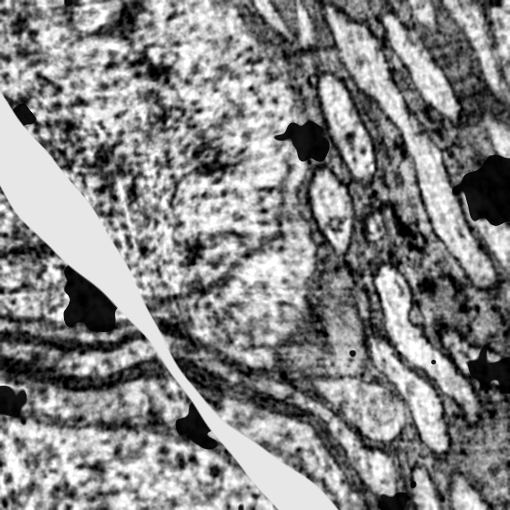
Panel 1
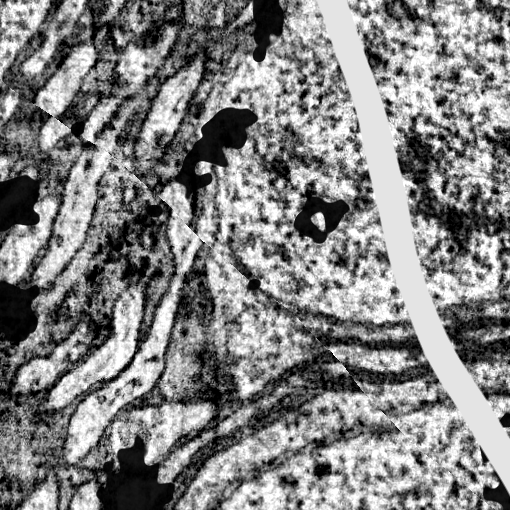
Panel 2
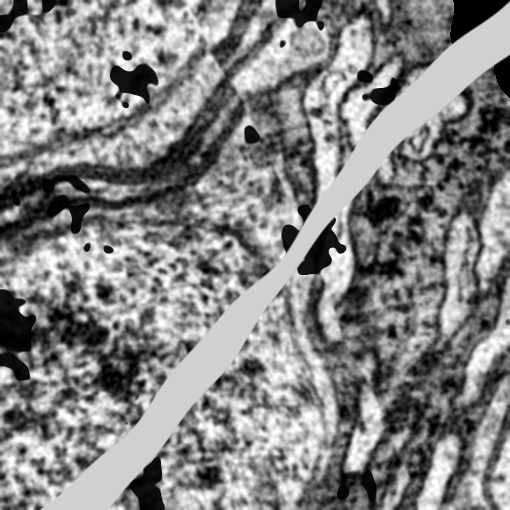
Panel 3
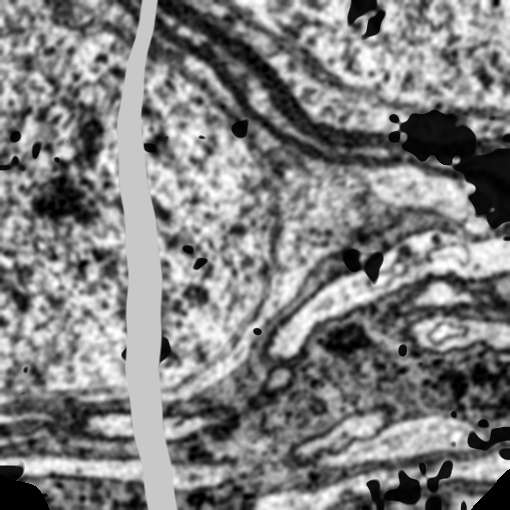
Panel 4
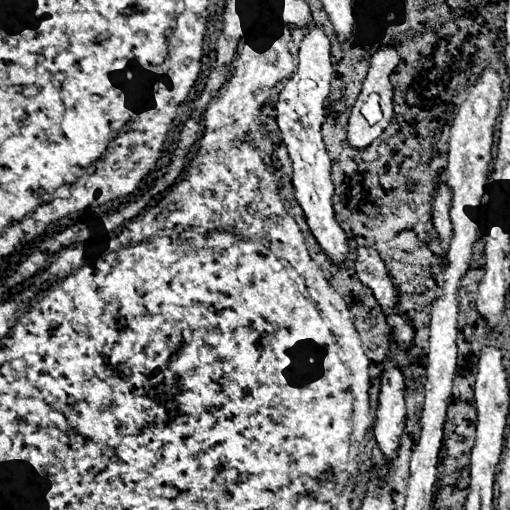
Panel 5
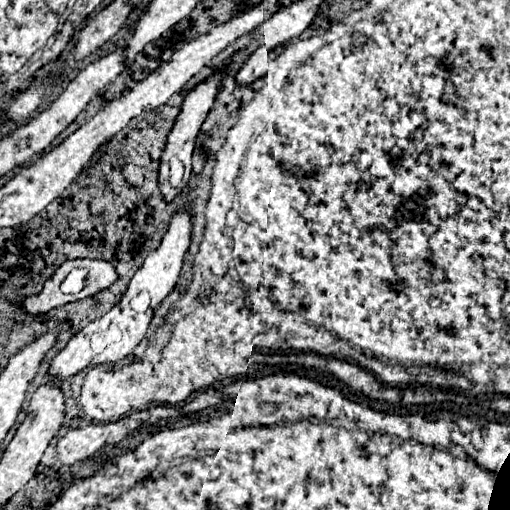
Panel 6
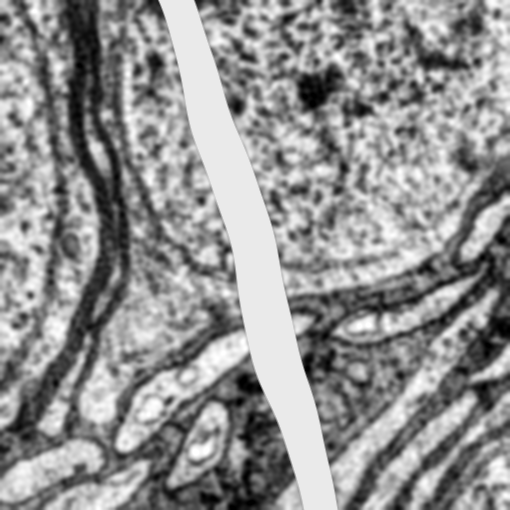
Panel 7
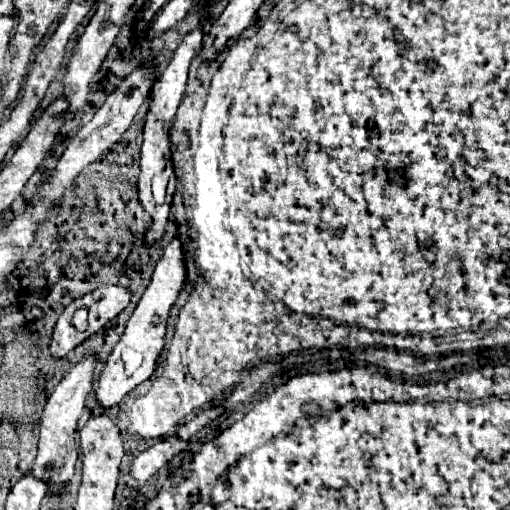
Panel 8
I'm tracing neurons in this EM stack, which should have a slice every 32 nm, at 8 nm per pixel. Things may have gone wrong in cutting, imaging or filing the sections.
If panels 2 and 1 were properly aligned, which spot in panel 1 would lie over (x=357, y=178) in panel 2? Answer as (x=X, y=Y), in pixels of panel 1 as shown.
(x=135, y=174)

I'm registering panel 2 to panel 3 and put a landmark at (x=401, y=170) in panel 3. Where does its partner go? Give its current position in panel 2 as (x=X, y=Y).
(x=109, y=307)

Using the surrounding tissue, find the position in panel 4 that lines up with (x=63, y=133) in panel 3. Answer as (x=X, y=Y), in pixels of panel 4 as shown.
(x=292, y=35)

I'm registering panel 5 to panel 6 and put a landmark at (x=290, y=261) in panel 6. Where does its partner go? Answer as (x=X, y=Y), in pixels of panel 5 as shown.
(x=213, y=266)

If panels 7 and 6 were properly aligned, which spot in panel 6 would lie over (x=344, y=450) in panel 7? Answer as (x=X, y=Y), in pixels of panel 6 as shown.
(x=60, y=188)

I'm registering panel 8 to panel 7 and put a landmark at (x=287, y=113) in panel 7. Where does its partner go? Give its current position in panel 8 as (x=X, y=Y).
(x=384, y=209)

